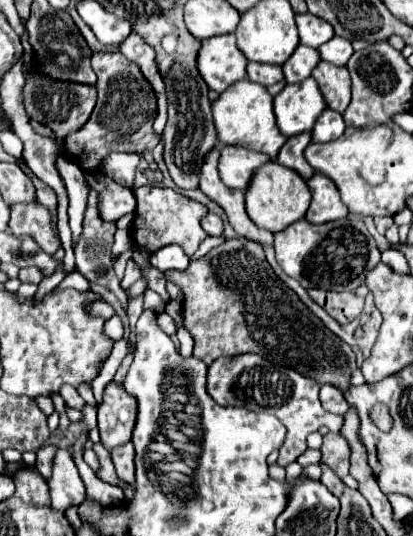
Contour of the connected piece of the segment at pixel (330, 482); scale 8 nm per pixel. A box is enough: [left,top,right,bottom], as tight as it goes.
[321,465,345,497]

